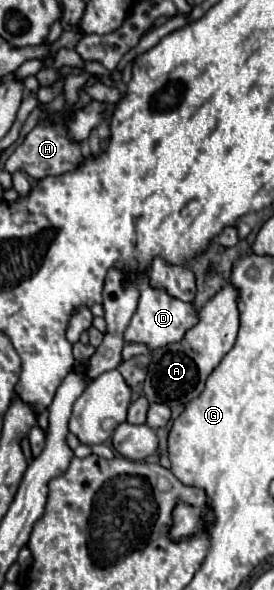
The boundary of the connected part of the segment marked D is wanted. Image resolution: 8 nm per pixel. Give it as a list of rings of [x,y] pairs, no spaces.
[[[144,284],[138,308],[124,332],[124,338],[126,342],[142,342],[152,350],[156,350],[170,342],[178,342],[186,334],[186,330],[190,330],[190,326],[194,326],[196,322],[198,322],[198,312],[192,302],[182,302],[170,296],[164,288],[154,288],[150,284]]]

